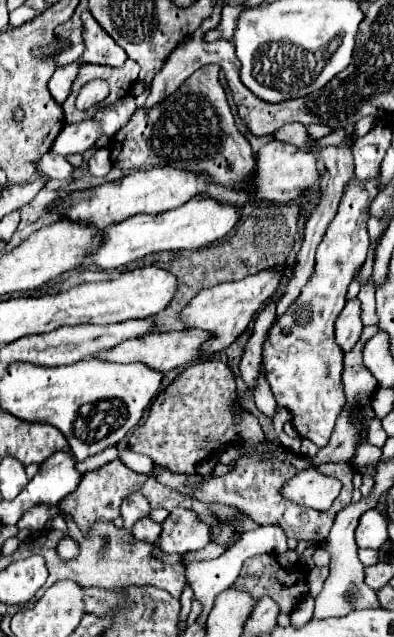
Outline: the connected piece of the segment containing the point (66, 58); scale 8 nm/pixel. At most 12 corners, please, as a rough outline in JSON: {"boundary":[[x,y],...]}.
{"boundary":[[82,44],[60,52],[56,66],[70,64],[82,54]]}

